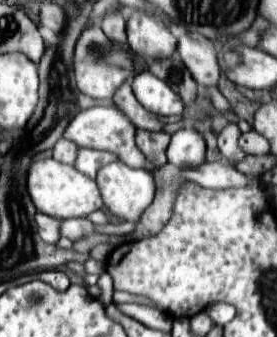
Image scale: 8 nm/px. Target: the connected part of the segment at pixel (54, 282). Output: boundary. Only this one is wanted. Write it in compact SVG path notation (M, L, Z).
M50 269L50 271L42 271L42 273L38 273L38 279L50 283L50 285L52 285L54 289L58 289L58 291L64 291L64 289L70 285L68 275L62 273L62 271L56 271L56 269Z

